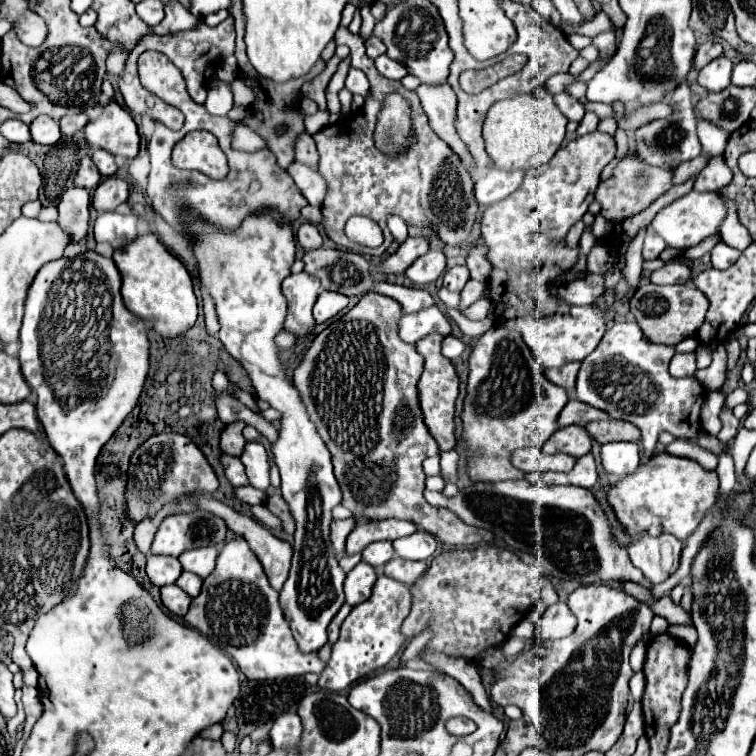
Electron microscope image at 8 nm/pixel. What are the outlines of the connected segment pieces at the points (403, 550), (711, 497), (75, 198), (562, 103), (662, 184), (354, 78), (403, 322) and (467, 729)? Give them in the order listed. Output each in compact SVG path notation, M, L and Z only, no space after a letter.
M416 531L408 537L396 539L394 543L394 551L398 557L402 559L412 559L412 561L426 561L436 553L436 539L426 533L426 531Z
M654 453L636 469L636 473L616 481L608 489L608 505L630 537L640 537L642 531L648 531L652 537L656 537L660 531L666 531L684 541L696 531L704 519L704 513L714 505L716 489L718 477L714 471L706 471L696 461L686 457Z
M70 187L62 195L58 203L58 223L62 229L68 229L72 243L82 241L88 235L88 207L90 207L90 193L84 187Z
M556 93L554 103L568 121L580 121L584 117L584 105L568 93Z
M628 155L622 159L612 177L608 181L602 181L596 191L596 201L602 205L602 215L608 219L624 221L642 209L646 209L654 199L658 199L662 193L666 193L672 187L672 171L664 169L652 169L650 165L644 165L644 161L636 161L636 157Z
M350 69L348 77L346 77L346 89L352 95L362 95L368 97L370 95L370 83L366 79L366 75L360 69Z
M436 305L416 313L404 313L398 321L398 337L412 347L416 347L416 343L430 333L450 335L450 323Z
M452 719L446 723L446 729L450 729L450 733L454 733L455 736L465 736L473 733L477 726L475 723L454 723L454 719Z

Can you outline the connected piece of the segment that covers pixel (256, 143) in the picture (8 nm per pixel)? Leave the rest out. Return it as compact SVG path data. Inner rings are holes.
M238 125L236 133L234 133L234 147L244 149L244 151L256 151L256 149L266 147L266 143L252 129L248 129L244 125Z

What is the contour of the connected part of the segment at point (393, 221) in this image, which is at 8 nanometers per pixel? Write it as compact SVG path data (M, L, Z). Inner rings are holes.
M388 215L388 229L392 231L392 235L394 235L394 239L398 241L398 243L402 243L406 237L408 237L408 225L404 223L404 219L402 217L396 217L396 215Z

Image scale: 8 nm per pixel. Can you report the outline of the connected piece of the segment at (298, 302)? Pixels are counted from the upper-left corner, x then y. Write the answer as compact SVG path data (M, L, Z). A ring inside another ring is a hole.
M304 271L298 275L288 275L282 281L282 293L288 299L284 331L294 333L296 337L308 335L316 325L312 307L320 293L320 281L316 281L316 277L308 277Z

